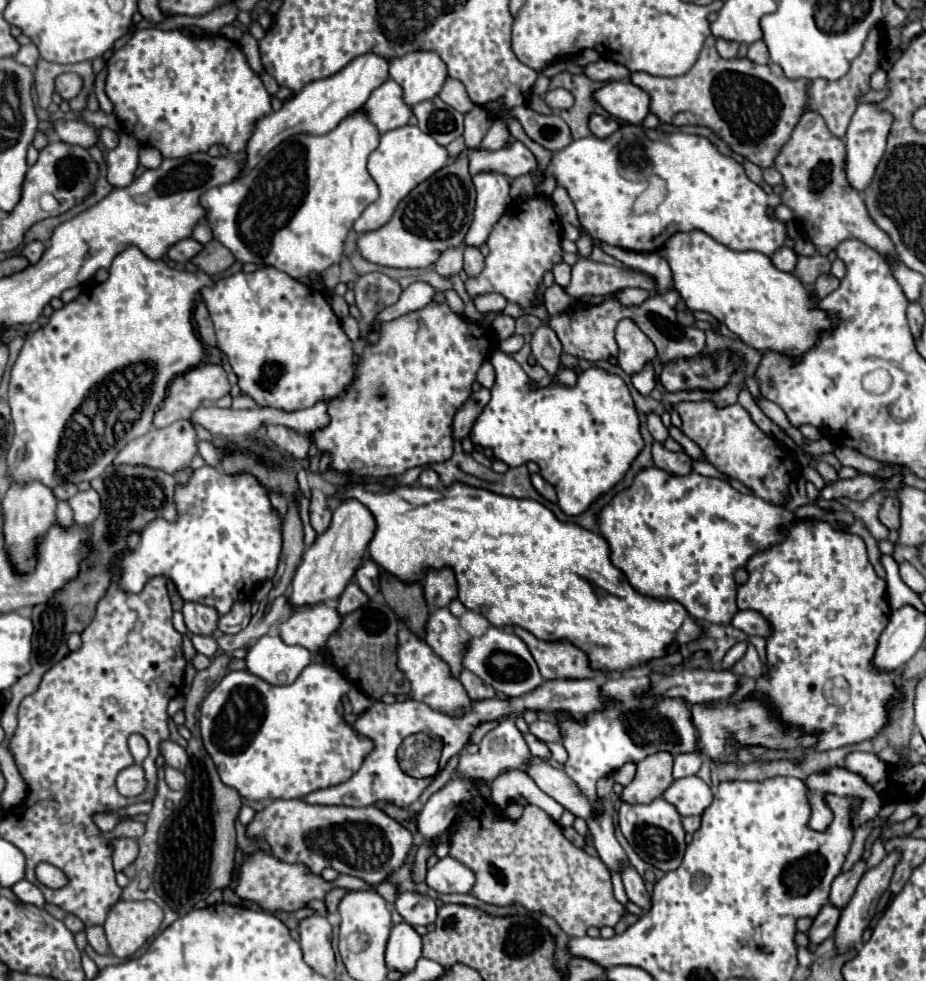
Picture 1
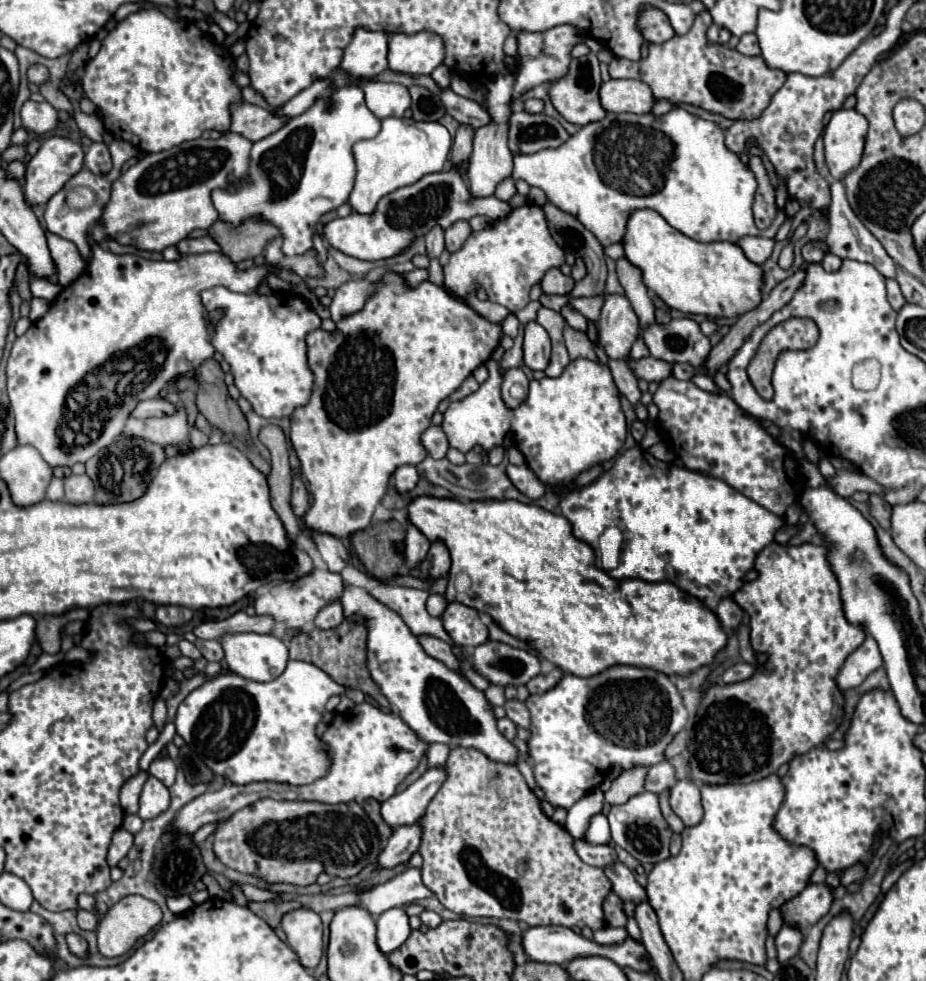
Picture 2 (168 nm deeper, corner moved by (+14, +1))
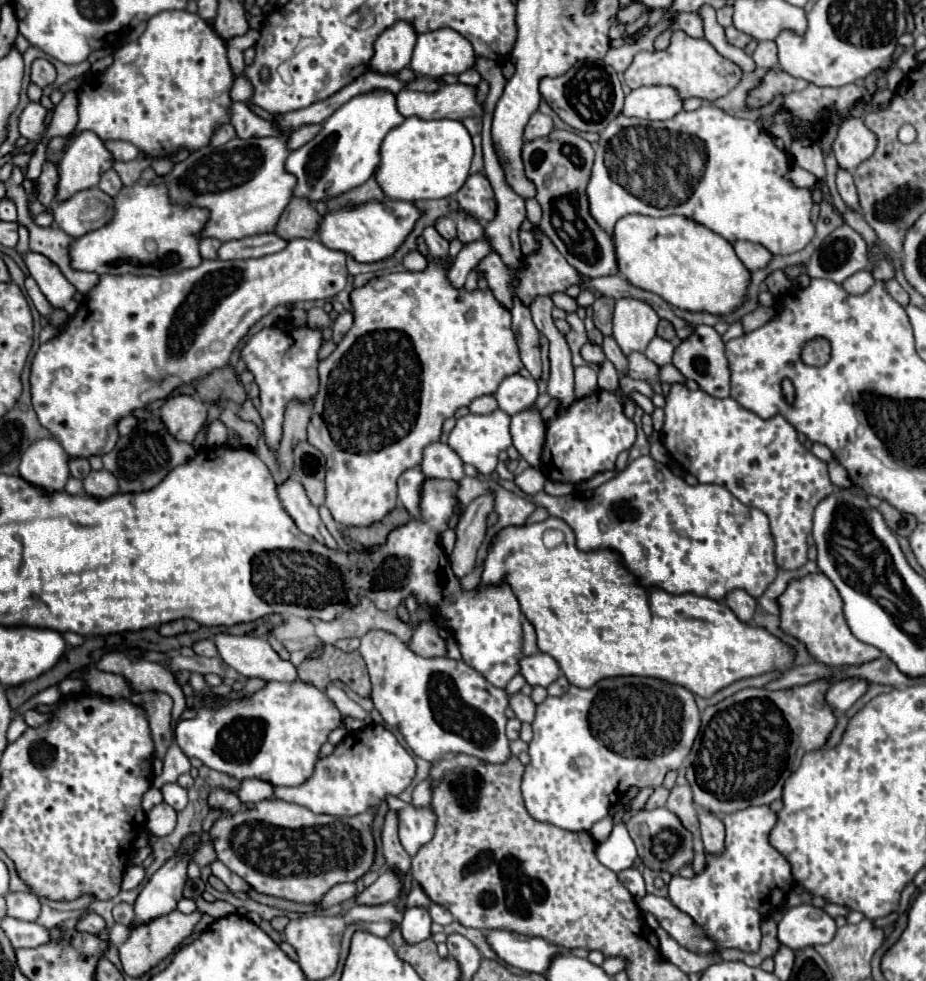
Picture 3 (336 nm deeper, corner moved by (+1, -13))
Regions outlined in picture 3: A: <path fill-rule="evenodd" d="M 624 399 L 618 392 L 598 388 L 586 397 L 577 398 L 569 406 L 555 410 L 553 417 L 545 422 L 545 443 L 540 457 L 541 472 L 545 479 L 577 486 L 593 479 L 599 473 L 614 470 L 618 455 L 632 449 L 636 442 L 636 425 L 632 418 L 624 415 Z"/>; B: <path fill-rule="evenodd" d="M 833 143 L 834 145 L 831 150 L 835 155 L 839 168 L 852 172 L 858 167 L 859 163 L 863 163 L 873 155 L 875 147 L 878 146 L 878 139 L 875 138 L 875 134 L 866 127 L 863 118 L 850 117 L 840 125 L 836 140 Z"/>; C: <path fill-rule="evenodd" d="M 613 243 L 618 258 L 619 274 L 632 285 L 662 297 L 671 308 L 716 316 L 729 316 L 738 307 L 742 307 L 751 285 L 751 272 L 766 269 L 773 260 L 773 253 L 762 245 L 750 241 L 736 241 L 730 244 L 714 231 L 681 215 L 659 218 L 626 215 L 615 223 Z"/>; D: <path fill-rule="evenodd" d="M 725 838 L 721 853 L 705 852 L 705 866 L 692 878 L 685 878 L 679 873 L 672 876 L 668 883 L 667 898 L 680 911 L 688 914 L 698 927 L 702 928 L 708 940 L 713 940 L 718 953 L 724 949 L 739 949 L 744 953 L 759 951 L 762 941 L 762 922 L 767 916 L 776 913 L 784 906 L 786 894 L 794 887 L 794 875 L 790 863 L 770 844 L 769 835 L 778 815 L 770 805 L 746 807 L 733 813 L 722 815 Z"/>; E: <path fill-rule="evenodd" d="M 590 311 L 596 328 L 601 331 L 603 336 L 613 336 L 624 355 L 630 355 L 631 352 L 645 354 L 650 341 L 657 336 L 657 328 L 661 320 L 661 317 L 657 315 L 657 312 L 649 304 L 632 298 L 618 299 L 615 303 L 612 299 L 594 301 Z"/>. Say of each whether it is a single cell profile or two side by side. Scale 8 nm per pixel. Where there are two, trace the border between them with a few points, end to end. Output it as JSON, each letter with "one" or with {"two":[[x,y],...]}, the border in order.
{"A":"one","B":"one","C":{"two":[[731,244],[737,258],[751,271]]},"D":"one","E":{"two":[[615,303],[612,311],[613,335]]}}

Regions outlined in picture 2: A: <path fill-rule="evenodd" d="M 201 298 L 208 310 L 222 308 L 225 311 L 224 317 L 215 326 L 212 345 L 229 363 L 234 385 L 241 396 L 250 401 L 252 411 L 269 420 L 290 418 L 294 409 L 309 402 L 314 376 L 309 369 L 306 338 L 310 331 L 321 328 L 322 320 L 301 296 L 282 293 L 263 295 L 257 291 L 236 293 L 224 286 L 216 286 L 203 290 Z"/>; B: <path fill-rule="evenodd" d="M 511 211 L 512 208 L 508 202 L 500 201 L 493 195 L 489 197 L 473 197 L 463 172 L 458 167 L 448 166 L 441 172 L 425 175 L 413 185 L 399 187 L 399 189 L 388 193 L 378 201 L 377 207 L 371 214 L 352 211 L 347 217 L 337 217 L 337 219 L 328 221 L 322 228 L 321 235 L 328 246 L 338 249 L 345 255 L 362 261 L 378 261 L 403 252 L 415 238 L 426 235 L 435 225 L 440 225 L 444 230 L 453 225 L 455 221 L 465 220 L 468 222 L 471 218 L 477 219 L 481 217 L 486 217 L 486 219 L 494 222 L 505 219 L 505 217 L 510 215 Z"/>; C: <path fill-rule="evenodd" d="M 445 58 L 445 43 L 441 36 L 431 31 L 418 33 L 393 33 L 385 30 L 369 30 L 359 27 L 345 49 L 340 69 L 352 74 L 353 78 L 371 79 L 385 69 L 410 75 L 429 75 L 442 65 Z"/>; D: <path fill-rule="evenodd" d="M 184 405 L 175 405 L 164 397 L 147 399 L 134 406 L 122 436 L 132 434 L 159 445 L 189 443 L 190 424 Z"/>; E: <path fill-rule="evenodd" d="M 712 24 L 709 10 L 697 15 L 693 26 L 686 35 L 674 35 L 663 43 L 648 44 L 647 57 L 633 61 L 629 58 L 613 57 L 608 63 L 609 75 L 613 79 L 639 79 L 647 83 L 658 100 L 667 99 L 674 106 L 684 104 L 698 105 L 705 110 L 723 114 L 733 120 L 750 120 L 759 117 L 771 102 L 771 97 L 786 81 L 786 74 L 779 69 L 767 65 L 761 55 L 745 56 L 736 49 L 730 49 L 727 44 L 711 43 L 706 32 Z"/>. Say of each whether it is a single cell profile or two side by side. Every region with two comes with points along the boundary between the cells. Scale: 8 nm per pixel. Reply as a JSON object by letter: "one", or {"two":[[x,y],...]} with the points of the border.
{"A":"one","B":"one","C":{"two":[[390,34],[387,43],[388,67]]},"D":{"two":[[176,405],[172,413],[166,413],[163,416],[130,418]]},"E":"one"}

